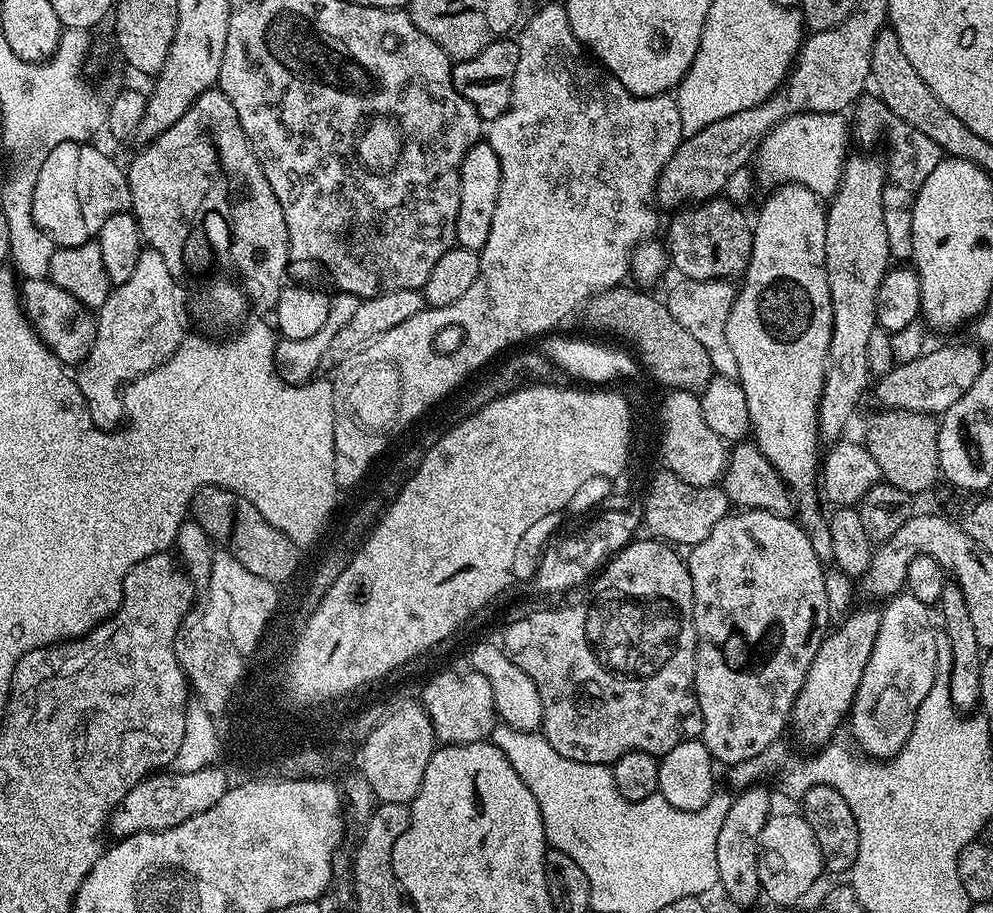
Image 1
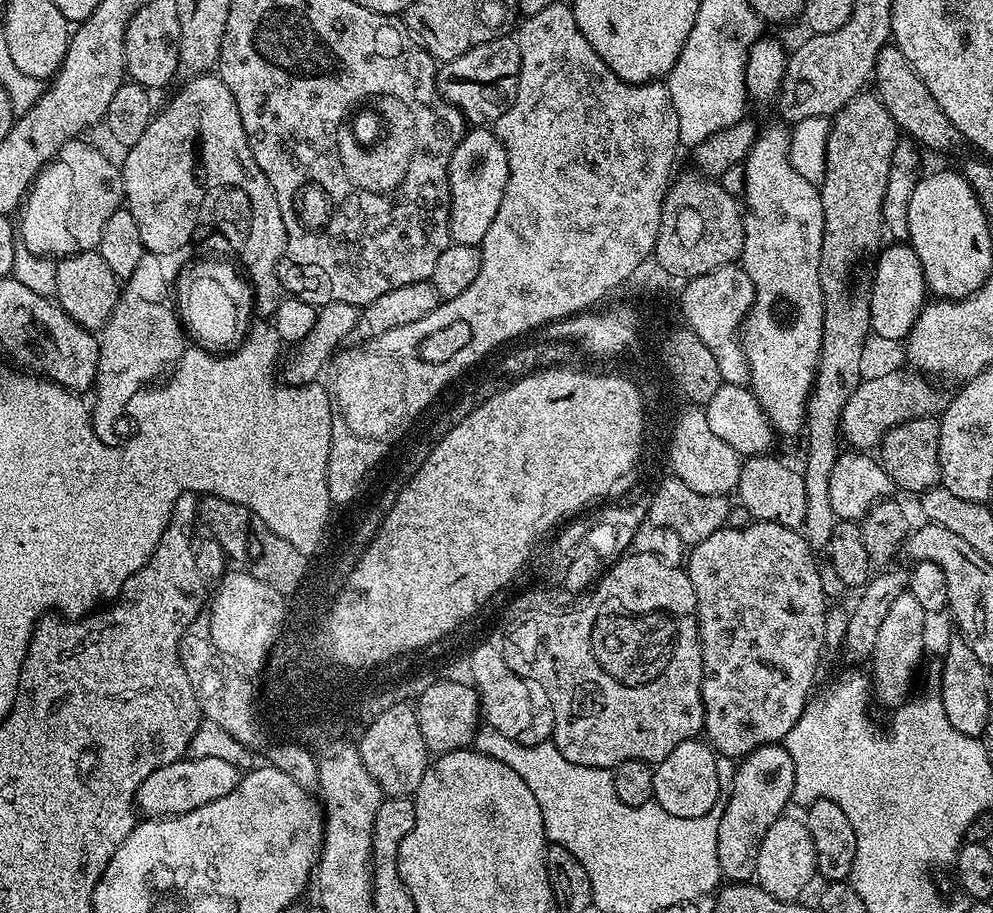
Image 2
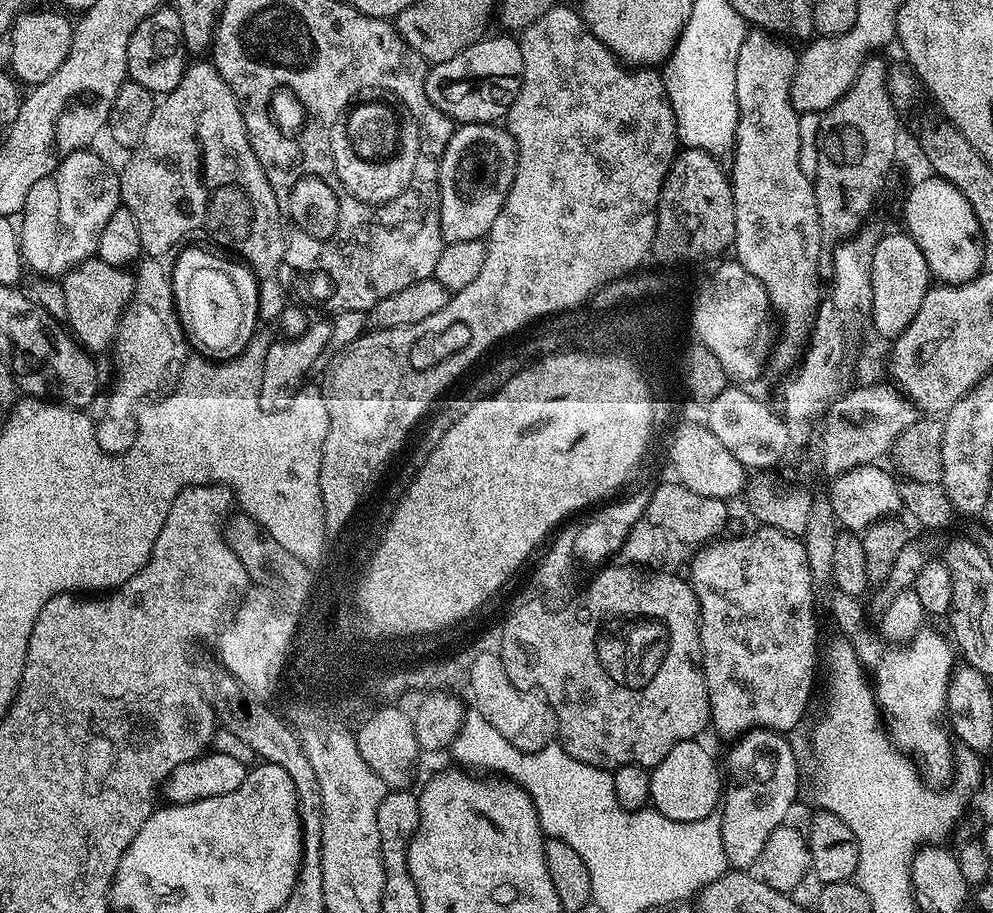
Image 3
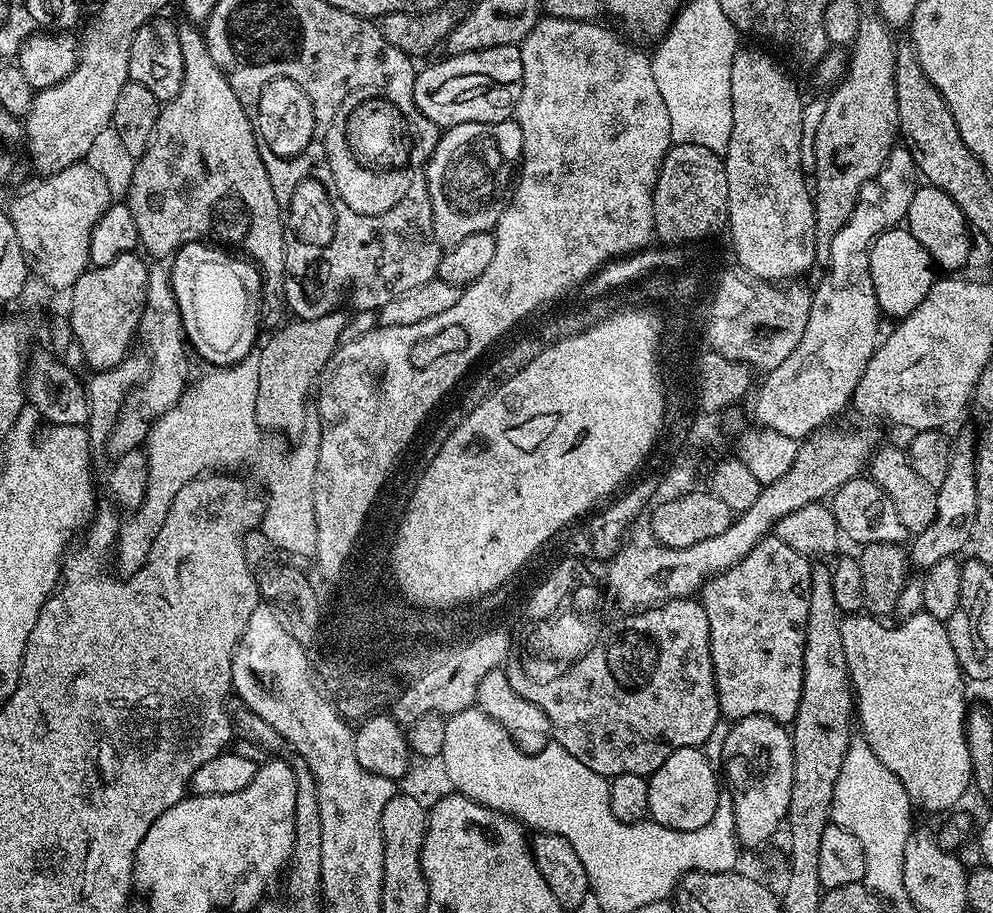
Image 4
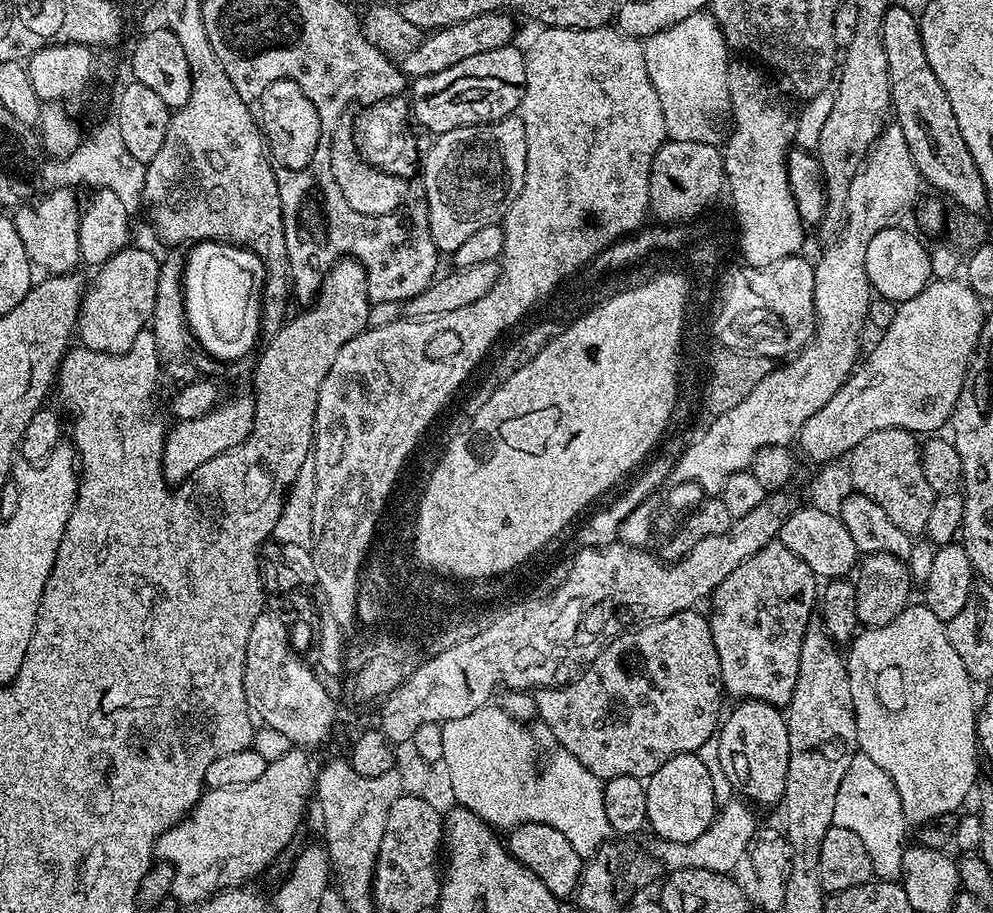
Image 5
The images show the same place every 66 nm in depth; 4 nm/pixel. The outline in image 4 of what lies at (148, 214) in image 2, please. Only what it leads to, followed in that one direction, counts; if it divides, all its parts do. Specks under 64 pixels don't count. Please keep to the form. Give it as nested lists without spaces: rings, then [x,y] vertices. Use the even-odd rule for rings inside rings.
[[[184,22],[178,27],[178,43],[182,45],[182,66],[184,67],[184,81],[182,86],[178,90],[178,94],[173,100],[167,101],[160,109],[160,117],[156,123],[156,129],[152,135],[152,140],[148,144],[148,148],[140,157],[135,161],[135,168],[133,170],[133,177],[130,178],[129,188],[126,195],[126,203],[130,214],[134,214],[134,226],[138,226],[138,238],[140,239],[139,247],[143,249],[149,257],[152,258],[164,258],[160,256],[166,256],[166,258],[173,255],[173,245],[179,243],[190,243],[188,238],[188,230],[202,230],[207,228],[208,223],[208,208],[212,199],[215,196],[220,196],[226,191],[237,191],[239,195],[244,196],[244,200],[247,200],[251,205],[252,212],[252,232],[249,236],[249,247],[251,251],[247,256],[247,259],[256,266],[260,271],[260,300],[262,301],[262,324],[263,327],[268,330],[276,330],[281,327],[284,316],[284,280],[286,281],[286,258],[289,256],[289,249],[284,249],[283,236],[286,236],[286,220],[282,215],[282,211],[278,206],[278,202],[274,198],[273,187],[270,186],[270,176],[266,174],[266,166],[264,160],[260,157],[261,145],[256,144],[258,140],[257,129],[254,127],[253,117],[242,106],[242,102],[238,102],[238,94],[234,94],[234,90],[230,90],[230,82],[226,82],[226,78],[222,74],[222,70],[218,70],[218,62],[214,62],[214,58],[210,58],[210,50],[208,44],[204,41],[203,31],[195,23]]]

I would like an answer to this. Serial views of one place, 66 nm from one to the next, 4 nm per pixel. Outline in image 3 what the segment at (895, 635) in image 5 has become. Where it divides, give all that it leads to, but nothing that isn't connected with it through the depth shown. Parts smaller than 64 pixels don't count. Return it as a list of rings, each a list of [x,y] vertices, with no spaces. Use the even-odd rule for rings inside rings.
[[[833,591],[831,595],[832,616],[840,627],[837,628],[839,635],[850,641],[860,663],[870,670],[874,681],[876,707],[882,713],[891,742],[913,761],[919,762],[918,771],[929,785],[947,785],[954,776],[954,740],[944,721],[948,711],[948,683],[954,667],[953,645],[946,636],[944,641],[942,633],[924,626],[907,642],[886,646],[875,631],[872,633],[868,629],[868,624],[864,621],[864,608],[859,599],[837,591]]]

